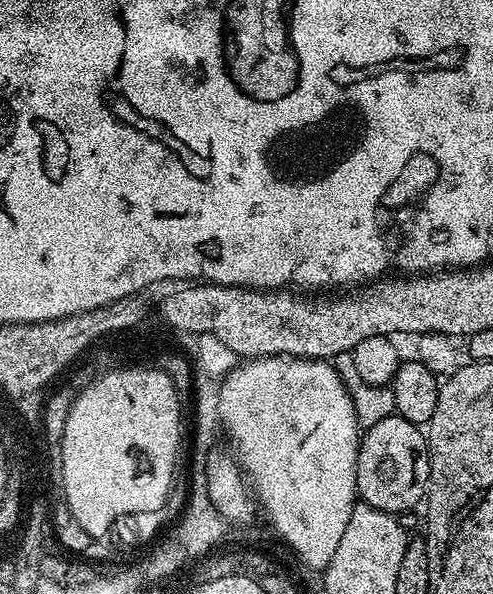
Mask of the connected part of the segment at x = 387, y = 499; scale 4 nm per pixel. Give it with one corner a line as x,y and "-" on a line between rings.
396,413
364,428
357,458
357,493
360,502
380,511
402,513
420,504
429,486
429,444
418,424

